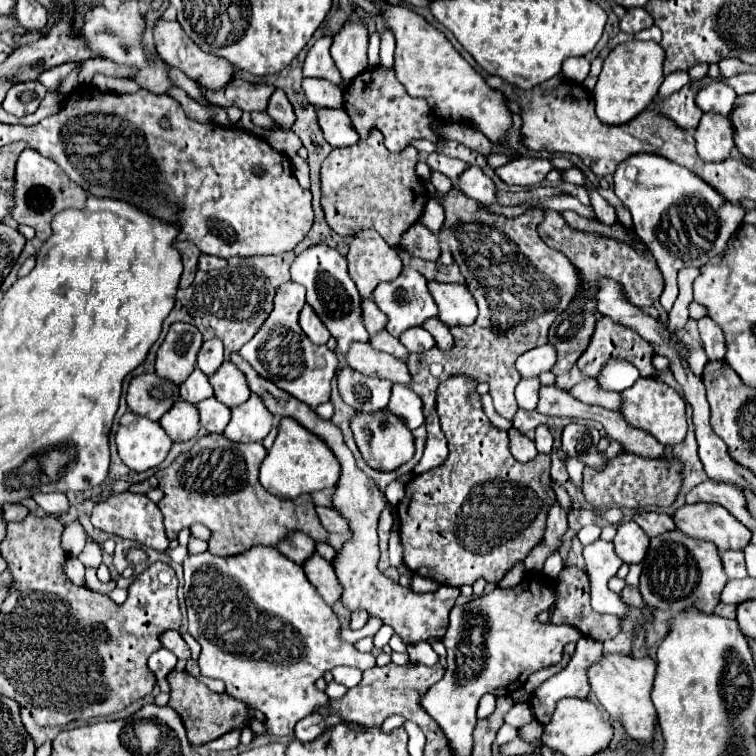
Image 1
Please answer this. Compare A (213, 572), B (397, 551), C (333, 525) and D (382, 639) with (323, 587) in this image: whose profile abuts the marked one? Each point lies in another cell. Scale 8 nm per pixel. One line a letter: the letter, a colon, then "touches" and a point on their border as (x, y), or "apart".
A: touches (313, 586)
B: apart
C: apart
D: apart

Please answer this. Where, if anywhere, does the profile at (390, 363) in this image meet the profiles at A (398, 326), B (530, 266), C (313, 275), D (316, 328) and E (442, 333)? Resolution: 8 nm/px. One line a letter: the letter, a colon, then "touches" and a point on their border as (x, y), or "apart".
A: apart
B: touches (409, 371)
C: touches (355, 341)
D: apart
E: apart

